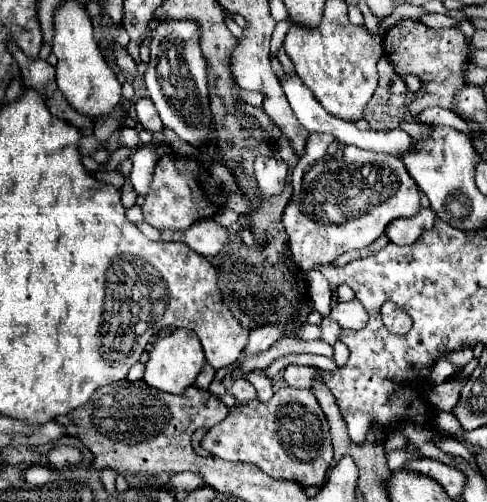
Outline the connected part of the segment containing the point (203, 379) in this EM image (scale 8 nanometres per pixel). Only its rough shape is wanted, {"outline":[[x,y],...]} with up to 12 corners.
{"outline":[[204,365],[194,381],[194,386],[208,390],[214,379],[215,370]]}

